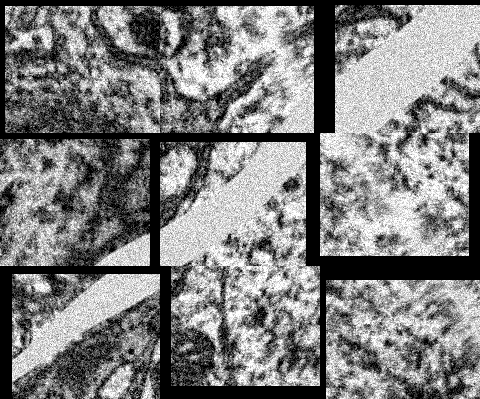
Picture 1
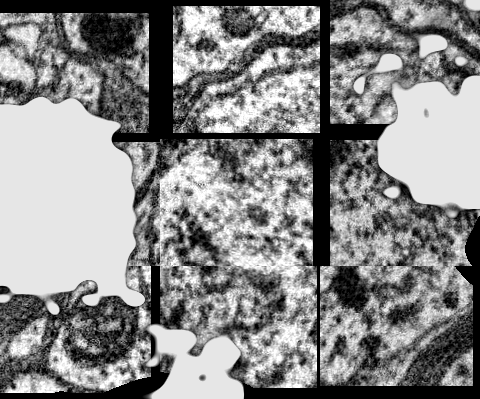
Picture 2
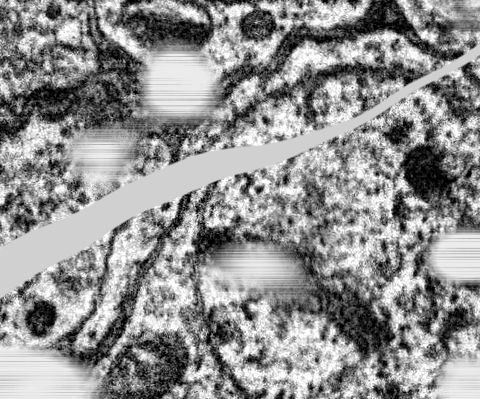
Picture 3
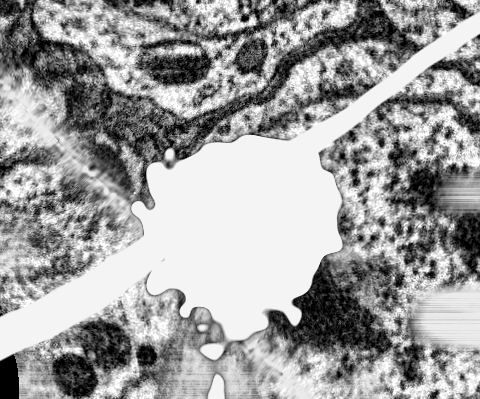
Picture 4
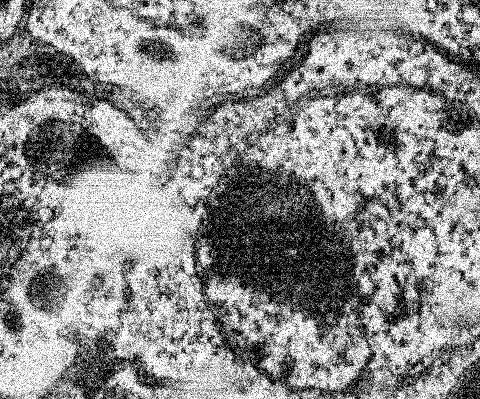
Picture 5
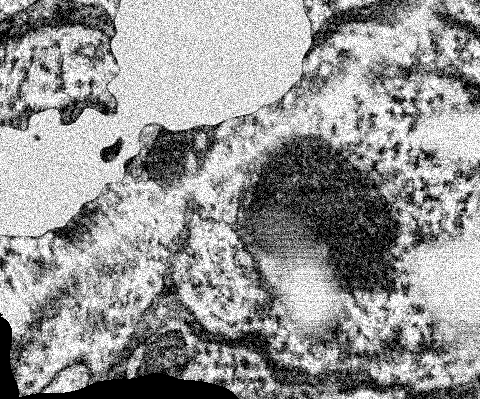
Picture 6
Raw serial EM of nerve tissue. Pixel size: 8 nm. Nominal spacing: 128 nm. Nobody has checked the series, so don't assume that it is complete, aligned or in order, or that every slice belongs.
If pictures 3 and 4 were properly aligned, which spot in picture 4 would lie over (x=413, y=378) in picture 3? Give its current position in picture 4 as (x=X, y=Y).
(x=420, y=379)

